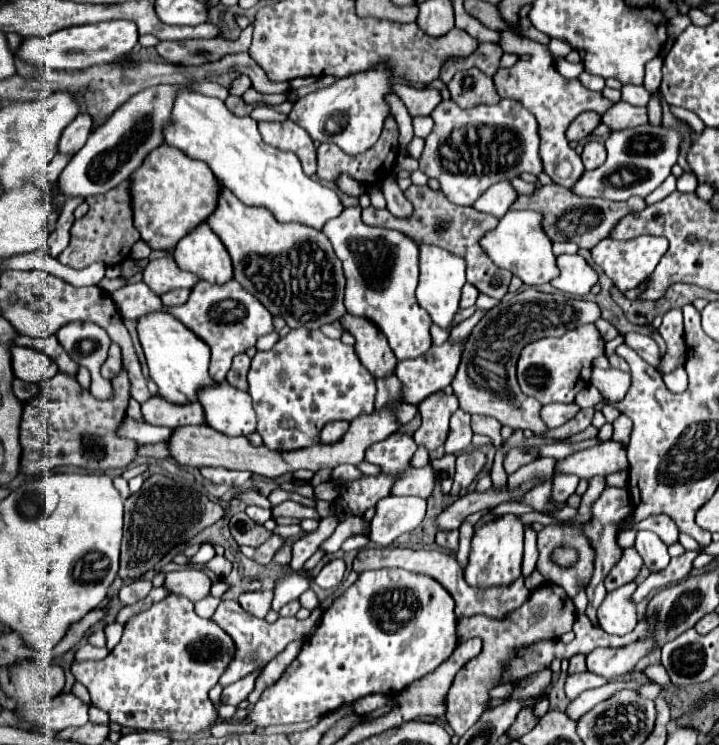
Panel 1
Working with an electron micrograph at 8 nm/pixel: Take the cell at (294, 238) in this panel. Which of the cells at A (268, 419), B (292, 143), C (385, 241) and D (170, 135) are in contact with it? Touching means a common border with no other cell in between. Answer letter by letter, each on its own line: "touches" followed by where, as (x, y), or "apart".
A: touches (305, 328)
B: apart
C: touches (342, 267)
D: touches (269, 210)

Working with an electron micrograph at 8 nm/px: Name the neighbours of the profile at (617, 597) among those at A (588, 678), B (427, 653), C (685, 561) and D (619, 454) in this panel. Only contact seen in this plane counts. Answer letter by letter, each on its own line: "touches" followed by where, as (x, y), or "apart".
A: apart
B: apart
C: touches (632, 597)
D: apart

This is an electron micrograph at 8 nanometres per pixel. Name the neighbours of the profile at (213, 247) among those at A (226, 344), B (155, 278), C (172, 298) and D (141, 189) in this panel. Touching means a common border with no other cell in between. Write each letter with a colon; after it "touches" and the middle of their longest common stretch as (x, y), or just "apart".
A: touches (216, 283)
B: touches (184, 268)
C: apart
D: touches (185, 235)

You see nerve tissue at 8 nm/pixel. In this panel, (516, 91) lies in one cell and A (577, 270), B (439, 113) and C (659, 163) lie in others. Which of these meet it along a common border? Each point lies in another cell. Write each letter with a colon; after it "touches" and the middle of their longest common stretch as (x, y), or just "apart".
A: apart
B: touches (536, 123)
C: touches (578, 179)

